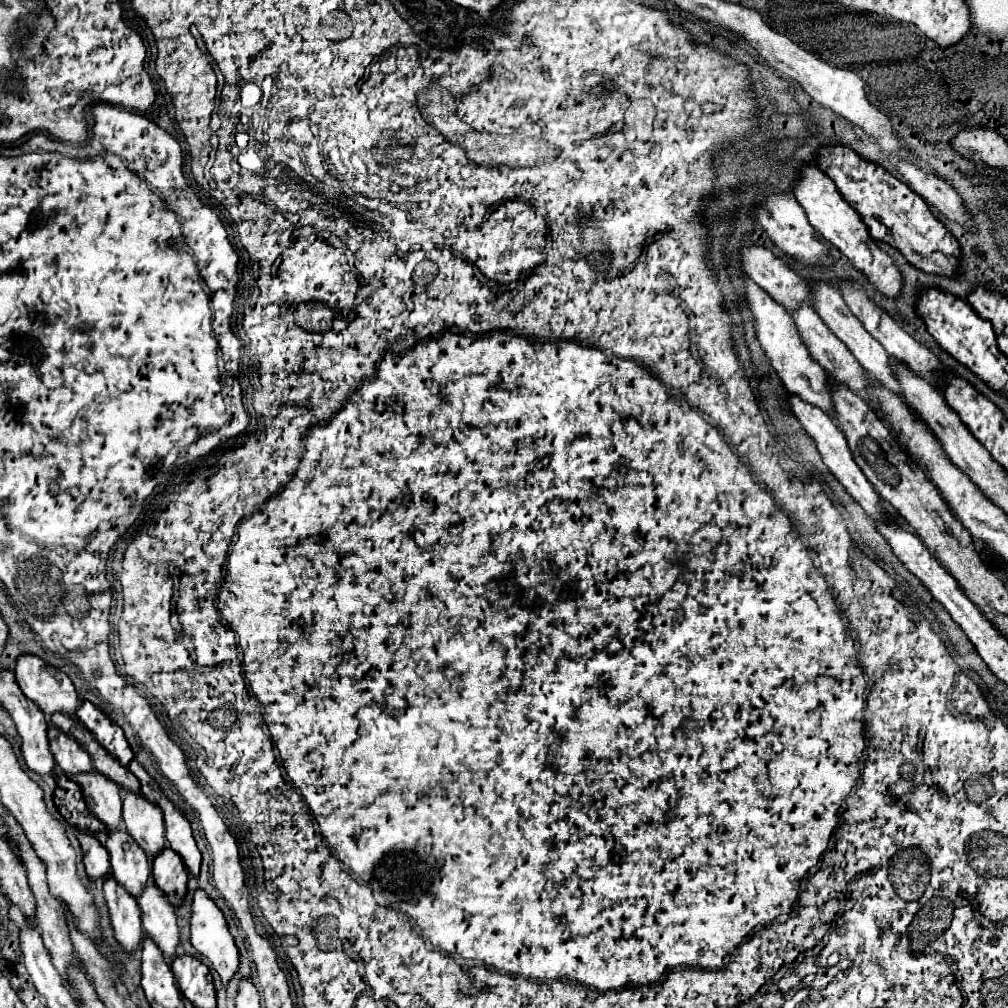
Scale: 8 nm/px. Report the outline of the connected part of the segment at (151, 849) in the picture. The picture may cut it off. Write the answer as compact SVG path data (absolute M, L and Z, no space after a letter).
M131 791L123 797L123 825L127 833L139 843L139 847L147 853L149 859L155 857L161 847L165 849L165 825L163 813L155 803L145 799L143 795L131 795Z

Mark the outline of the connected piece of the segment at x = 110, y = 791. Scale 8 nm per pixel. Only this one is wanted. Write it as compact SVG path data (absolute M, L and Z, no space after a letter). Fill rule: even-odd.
M89 771L87 775L75 775L75 781L83 789L83 799L87 809L109 829L121 825L121 787L111 783L99 771Z

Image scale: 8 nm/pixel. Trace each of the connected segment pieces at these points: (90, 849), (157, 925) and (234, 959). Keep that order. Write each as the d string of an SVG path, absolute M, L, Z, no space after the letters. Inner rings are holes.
M79 831L77 839L83 849L83 863L85 863L89 877L105 879L109 875L111 867L109 867L109 855L107 855L107 849L103 847L103 843L95 835L85 833L85 831Z
M149 879L147 887L139 895L139 907L141 907L141 923L143 931L159 945L165 959L171 961L175 957L175 949L179 943L179 929L175 923L175 909L169 903L169 899L155 887L155 883Z
M195 889L193 901L191 901L191 943L201 955L205 955L213 963L213 967L221 975L223 983L227 983L231 979L231 975L237 971L239 951L237 951L235 941L229 933L227 921L223 917L221 909L207 897L207 893L203 889Z

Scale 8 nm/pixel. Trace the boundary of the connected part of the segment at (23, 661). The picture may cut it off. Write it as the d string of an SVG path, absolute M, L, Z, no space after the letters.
M21 655L17 659L15 679L21 691L37 703L45 715L53 715L57 711L73 715L77 711L79 699L71 679L37 655Z

